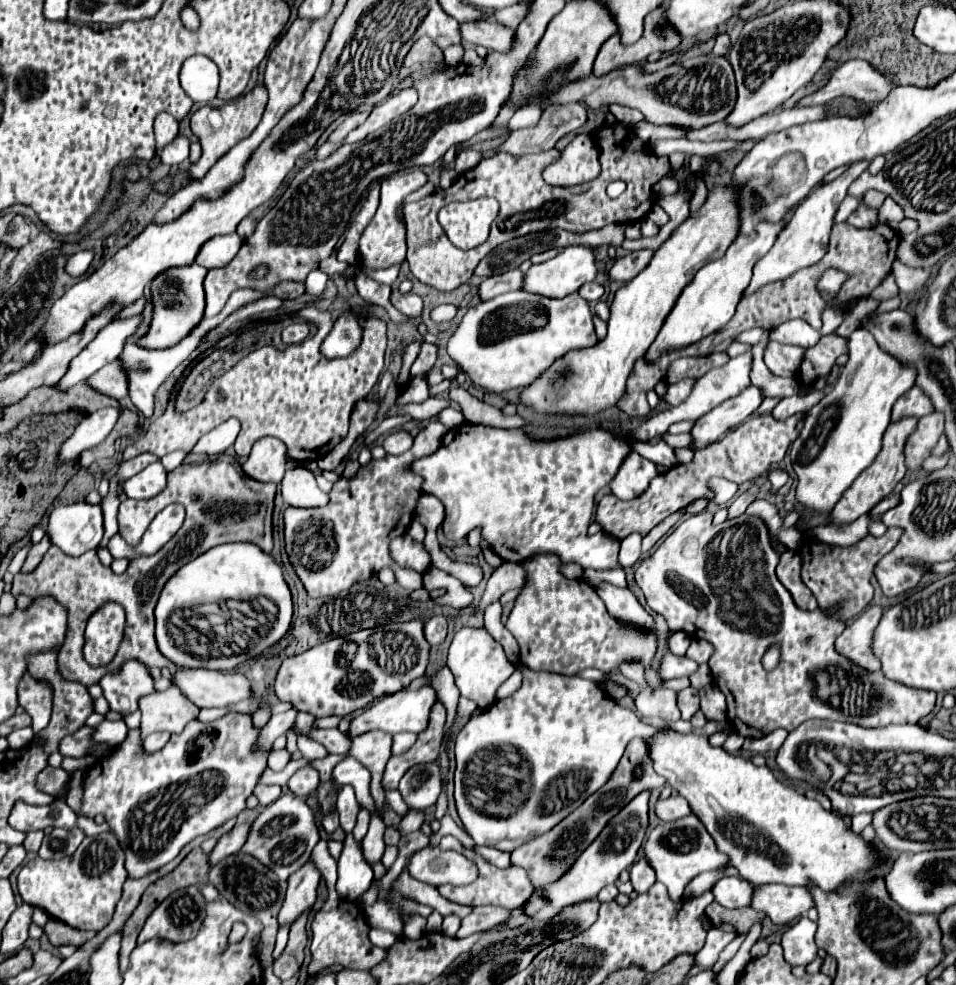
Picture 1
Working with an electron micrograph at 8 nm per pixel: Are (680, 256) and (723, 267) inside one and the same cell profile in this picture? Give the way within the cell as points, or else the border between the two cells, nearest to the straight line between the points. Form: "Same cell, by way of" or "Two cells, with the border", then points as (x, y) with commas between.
Two cells, with the border (672, 311), (679, 295), (691, 282), (691, 279), (694, 279), (696, 272), (702, 266), (721, 258), (730, 247), (730, 244), (739, 235)

